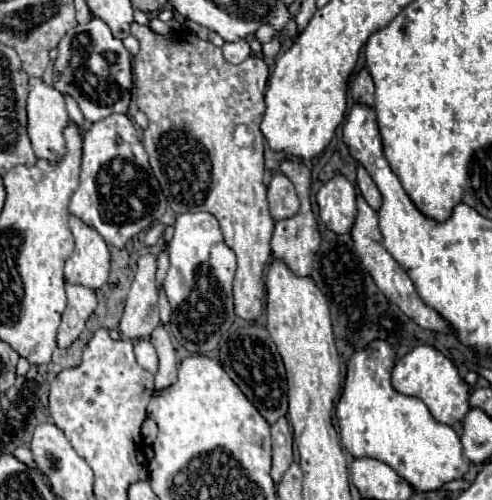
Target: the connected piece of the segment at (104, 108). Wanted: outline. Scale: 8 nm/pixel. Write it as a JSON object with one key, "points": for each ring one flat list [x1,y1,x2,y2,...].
{"points":[[92,16,90,22,78,24,76,28,68,30,58,48,60,54,56,58,56,68,60,76,54,78,54,86,62,94,70,94,78,102,88,122,98,122,114,112,128,110,132,90,130,52,124,48,122,40,108,30,108,24,104,20]]}

